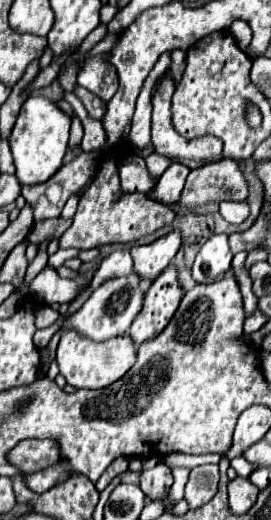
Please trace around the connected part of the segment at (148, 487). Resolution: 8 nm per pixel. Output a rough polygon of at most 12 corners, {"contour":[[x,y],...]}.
{"contour":[[156,464],[140,476],[140,488],[152,498],[164,498],[172,470]]}

